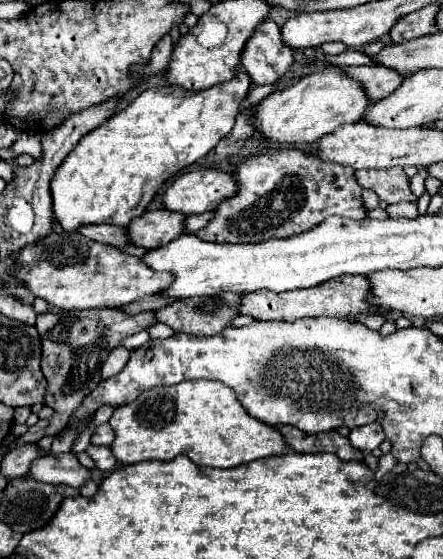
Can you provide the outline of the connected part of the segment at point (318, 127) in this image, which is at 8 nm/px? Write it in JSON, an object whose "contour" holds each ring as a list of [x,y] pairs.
{"contour":[[[314,71],[304,75],[292,87],[282,91],[274,91],[250,111],[250,125],[266,139],[278,145],[306,145],[314,143],[320,137],[332,133],[336,127],[344,123],[356,123],[362,119],[362,113],[370,105],[370,99],[354,85],[354,81],[346,81],[346,77],[338,77],[338,73],[322,73]]]}

